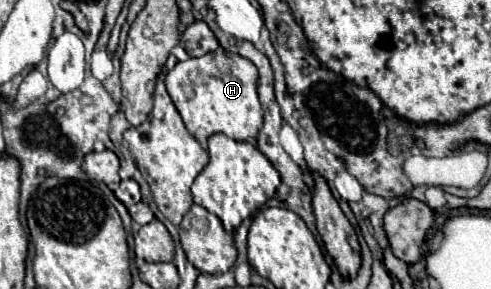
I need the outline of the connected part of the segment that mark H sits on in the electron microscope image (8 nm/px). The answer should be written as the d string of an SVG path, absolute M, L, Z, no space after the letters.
M217 48L201 58L177 62L177 66L169 70L165 86L189 134L199 142L205 142L213 134L249 142L257 138L263 126L263 110L257 98L257 68L239 54Z

